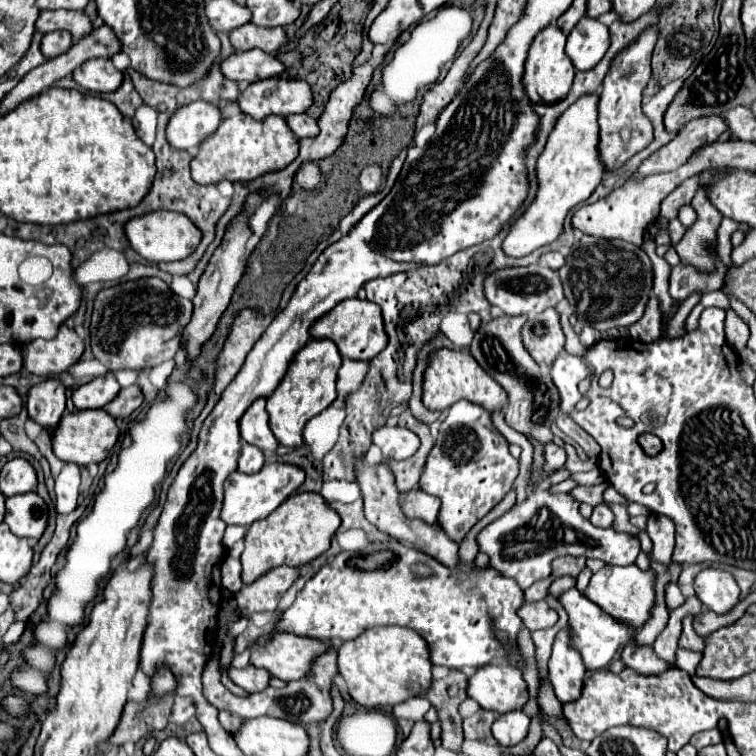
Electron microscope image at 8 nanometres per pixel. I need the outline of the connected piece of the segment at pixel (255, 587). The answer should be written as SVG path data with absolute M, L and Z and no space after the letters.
M279 566L261 576L261 580L255 580L253 584L239 590L235 594L235 600L243 616L251 616L253 612L263 612L263 610L271 612L277 610L279 600L293 586L297 578L299 578L299 568Z

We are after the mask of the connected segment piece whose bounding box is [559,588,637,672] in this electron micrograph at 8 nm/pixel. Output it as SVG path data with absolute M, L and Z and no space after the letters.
M575 588L561 594L559 602L563 604L563 608L569 614L569 626L573 628L573 646L581 652L583 662L585 662L589 672L607 668L609 662L613 660L615 652L637 636L637 628L633 628L631 624L625 624L623 620L617 620L617 618L609 616L607 612L603 612L597 604L593 604L589 598L585 598Z

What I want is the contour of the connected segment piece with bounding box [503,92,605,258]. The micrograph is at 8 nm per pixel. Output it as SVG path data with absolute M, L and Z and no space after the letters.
M585 94L575 104L571 104L561 118L557 120L543 154L537 160L537 178L539 178L539 192L533 204L517 218L511 226L503 250L509 256L521 258L529 252L553 242L563 232L563 220L567 212L585 202L593 190L599 186L601 176L605 172L605 164L599 154L599 124L597 124L597 106L599 96Z

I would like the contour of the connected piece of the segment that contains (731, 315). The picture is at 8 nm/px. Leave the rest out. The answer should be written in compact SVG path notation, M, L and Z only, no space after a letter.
M727 308L725 312L727 312L727 320L725 320L725 338L727 338L727 344L729 344L735 352L741 352L741 350L747 346L749 326L747 326L747 322L745 322L737 312L733 312L731 308Z

